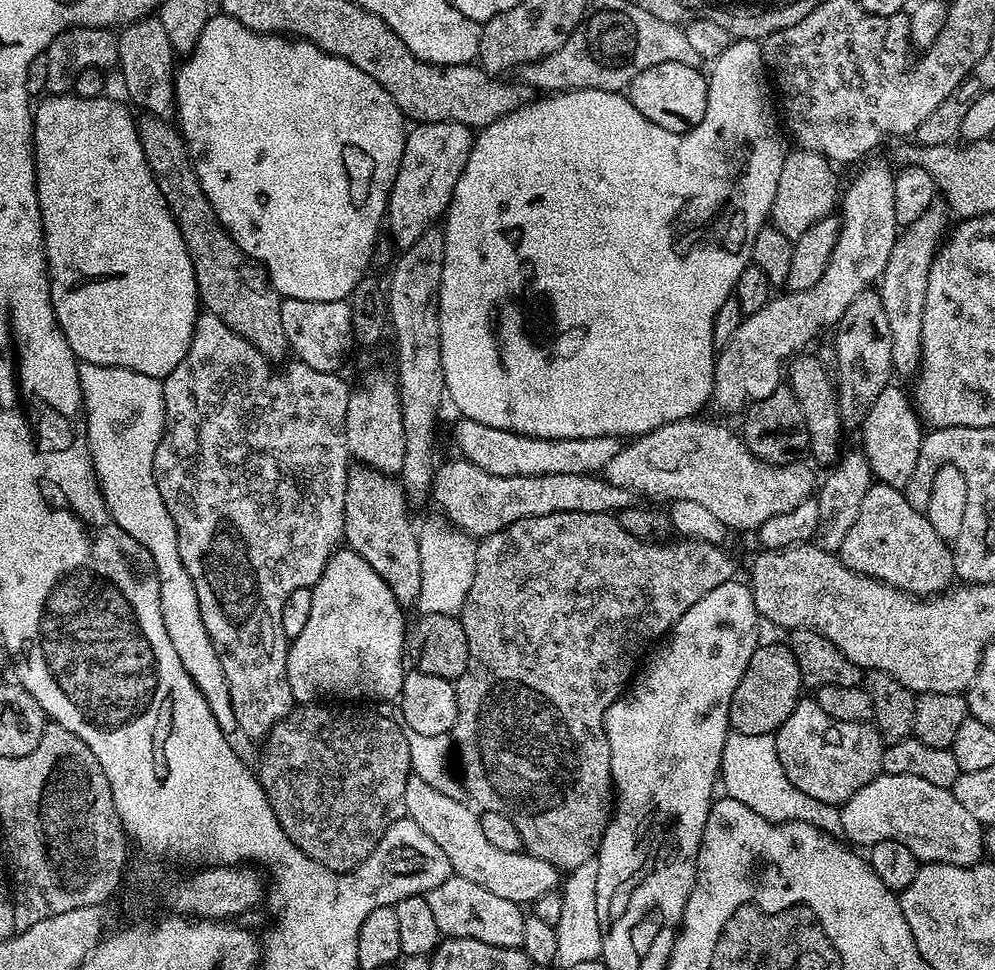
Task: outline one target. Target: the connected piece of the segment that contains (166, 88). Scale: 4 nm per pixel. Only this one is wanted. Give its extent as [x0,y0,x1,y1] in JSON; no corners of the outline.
[116,15,177,117]

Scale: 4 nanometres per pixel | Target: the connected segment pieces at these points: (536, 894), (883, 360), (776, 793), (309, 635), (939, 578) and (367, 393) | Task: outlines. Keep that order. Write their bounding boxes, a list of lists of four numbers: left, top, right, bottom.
[[406,775,561,906],[832,288,894,429],[718,731,840,834],[286,546,406,706],[838,482,957,598],[346,372,406,474]]

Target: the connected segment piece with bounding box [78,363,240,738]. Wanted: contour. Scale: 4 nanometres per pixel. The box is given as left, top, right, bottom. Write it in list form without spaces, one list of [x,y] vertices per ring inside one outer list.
[[[81,363],[78,367],[78,378],[80,379],[80,399],[82,401],[82,414],[86,418],[86,430],[88,431],[88,454],[90,463],[96,471],[96,483],[100,493],[104,496],[104,507],[112,516],[112,521],[130,538],[134,538],[137,544],[144,547],[145,552],[150,554],[154,574],[160,583],[160,622],[166,626],[168,641],[174,646],[176,663],[184,667],[184,672],[190,674],[193,685],[200,691],[200,696],[206,698],[208,712],[214,714],[216,726],[222,730],[226,738],[232,738],[240,732],[238,718],[234,718],[234,706],[230,704],[230,686],[226,682],[226,674],[222,674],[222,662],[218,662],[218,654],[214,654],[214,642],[210,642],[210,634],[206,634],[206,622],[202,622],[202,610],[198,606],[198,590],[194,590],[194,582],[190,582],[190,574],[186,574],[186,566],[182,566],[182,556],[178,554],[178,538],[174,518],[170,518],[170,510],[166,510],[166,502],[162,502],[162,494],[158,494],[158,482],[154,478],[154,454],[158,450],[158,442],[164,433],[164,385],[157,377],[150,374],[138,374],[133,368],[115,368],[114,366],[94,366],[93,364]]]

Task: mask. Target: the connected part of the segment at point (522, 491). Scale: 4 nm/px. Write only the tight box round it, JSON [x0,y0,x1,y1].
[430,458,634,538]

